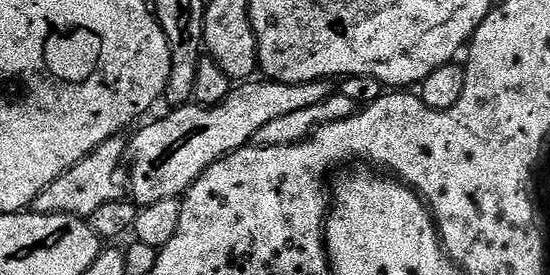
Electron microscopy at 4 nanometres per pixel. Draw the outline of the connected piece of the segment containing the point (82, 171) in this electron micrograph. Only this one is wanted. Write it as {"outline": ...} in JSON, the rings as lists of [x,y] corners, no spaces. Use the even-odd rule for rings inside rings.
{"outline":[[[124,138],[103,141],[103,145],[99,145],[87,157],[83,157],[83,161],[71,165],[67,173],[55,177],[55,181],[51,181],[51,185],[47,185],[47,189],[43,189],[39,197],[35,197],[32,210],[39,215],[88,217],[91,213],[95,213],[95,209],[99,209],[99,205],[122,198],[123,191],[117,184],[117,170],[120,169],[121,163],[123,167],[126,159],[127,143]]]}

